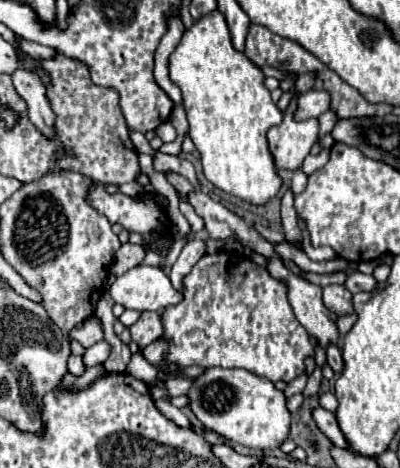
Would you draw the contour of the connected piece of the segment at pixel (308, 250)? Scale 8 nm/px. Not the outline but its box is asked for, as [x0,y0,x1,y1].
[298,217,335,261]

